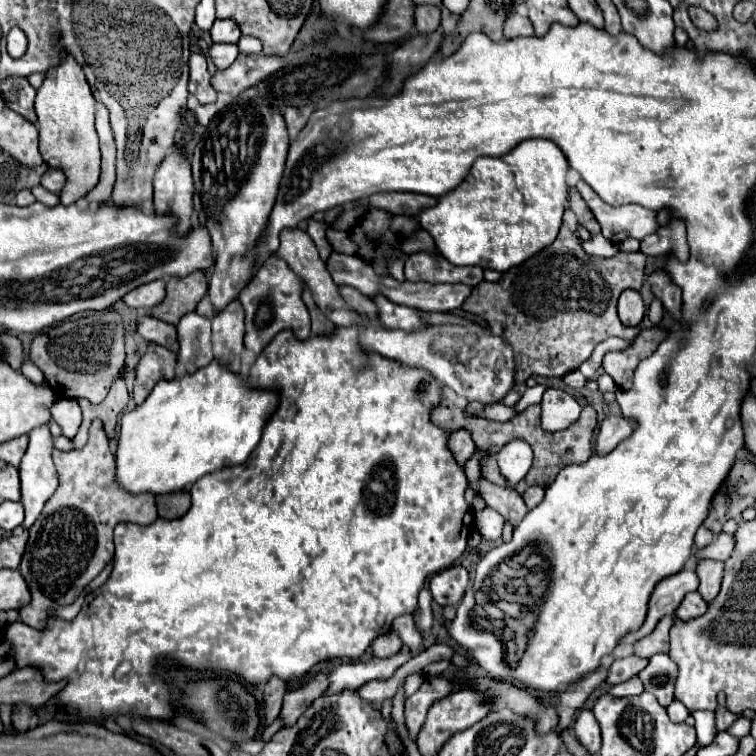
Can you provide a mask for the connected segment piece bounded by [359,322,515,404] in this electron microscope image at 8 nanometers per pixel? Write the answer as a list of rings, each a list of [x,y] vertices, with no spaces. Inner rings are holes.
[[[367,322],[359,338],[365,348],[381,356],[429,370],[443,386],[453,388],[467,400],[495,404],[513,388],[513,350],[501,336],[493,336],[483,326],[427,326],[425,330],[407,334],[403,330],[385,330],[377,322]]]

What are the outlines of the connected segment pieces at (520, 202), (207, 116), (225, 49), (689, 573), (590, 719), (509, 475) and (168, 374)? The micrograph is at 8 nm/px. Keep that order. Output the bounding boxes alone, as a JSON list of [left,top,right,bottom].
[[419,138,569,272],[195,104,217,127],[209,44,239,70],[621,568,699,644],[573,710,601,752],[495,440,533,488],[133,342,177,404]]

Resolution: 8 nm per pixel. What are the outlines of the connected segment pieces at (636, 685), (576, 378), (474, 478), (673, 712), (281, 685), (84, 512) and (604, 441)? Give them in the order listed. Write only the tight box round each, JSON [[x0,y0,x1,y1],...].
[[609,678,643,696],[563,370,587,388],[465,448,491,498],[667,700,689,722],[263,676,285,726],[19,420,159,628],[595,416,635,454]]

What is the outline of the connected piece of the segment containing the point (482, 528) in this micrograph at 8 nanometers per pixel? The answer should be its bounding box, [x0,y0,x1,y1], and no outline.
[475,508,505,540]

